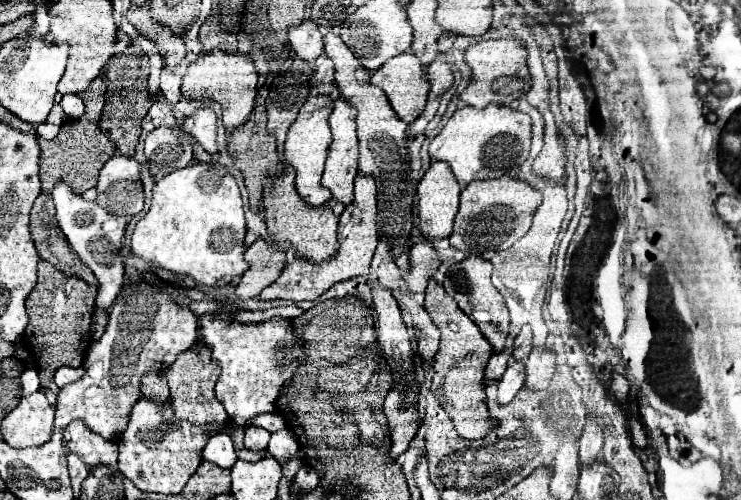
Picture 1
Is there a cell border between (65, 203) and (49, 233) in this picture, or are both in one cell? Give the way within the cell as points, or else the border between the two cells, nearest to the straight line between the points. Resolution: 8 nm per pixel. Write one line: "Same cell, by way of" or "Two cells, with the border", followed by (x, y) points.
Two cells, with the border (51, 194), (56, 208), (55, 221), (60, 231), (68, 240), (71, 248), (81, 257), (82, 263), (93, 271), (99, 285)

